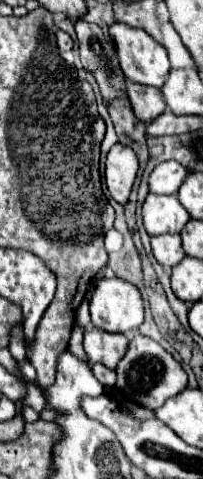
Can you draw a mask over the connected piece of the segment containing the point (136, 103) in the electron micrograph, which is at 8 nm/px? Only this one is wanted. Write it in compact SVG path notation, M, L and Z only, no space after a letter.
M128 81L128 99L130 99L130 105L132 105L132 109L140 121L156 119L166 109L162 91L156 87Z

